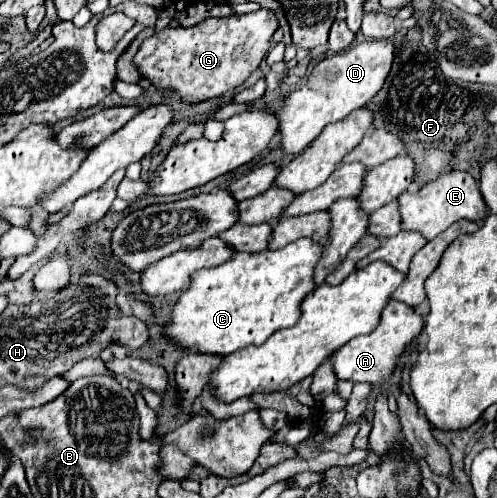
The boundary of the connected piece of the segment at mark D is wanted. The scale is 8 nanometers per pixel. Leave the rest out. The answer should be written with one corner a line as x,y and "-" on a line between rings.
371,40
355,44
349,50
315,64
307,82
293,90
275,110
279,120
281,150
285,154
299,154
321,134
327,124
339,122
353,110
363,108
363,104
367,104
367,100
371,100
371,96
375,96
375,92
383,86
383,80
391,70
393,52
395,44
391,40

